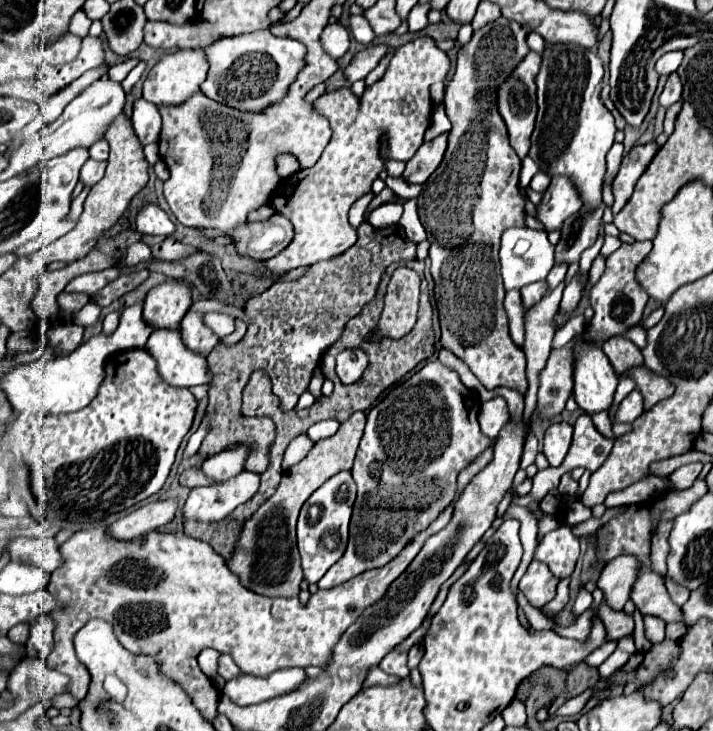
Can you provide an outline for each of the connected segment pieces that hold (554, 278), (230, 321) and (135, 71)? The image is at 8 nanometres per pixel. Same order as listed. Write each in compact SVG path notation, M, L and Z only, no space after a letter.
M554 264L552 272L550 272L550 274L548 274L548 278L546 278L546 282L550 284L550 290L554 290L554 288L564 280L566 270L568 270L568 264Z
M208 312L204 314L204 322L216 332L216 336L228 336L236 330L236 320L222 312Z
M140 61L138 65L135 68L133 68L127 75L127 77L121 82L121 85L126 94L128 94L132 90L134 85L140 80L145 68L146 63Z

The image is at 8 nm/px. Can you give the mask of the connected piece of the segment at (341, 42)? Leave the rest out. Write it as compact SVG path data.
M340 22L328 24L328 28L324 28L322 32L322 46L328 54L332 54L332 58L344 56L344 52L350 46L350 34L346 26L342 26Z

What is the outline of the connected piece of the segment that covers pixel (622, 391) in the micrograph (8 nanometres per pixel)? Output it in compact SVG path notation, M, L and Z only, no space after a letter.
M629 377L620 378L616 392L614 394L614 402L610 408L616 408L621 401L636 387L633 379Z

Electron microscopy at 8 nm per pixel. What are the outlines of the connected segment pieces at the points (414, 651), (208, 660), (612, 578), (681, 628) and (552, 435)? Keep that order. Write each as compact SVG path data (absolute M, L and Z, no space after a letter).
M419 642L417 644L415 644L411 650L409 650L408 652L408 667L411 670L413 670L414 668L416 668L420 662L420 660L422 659L422 656L424 655L424 646L423 643Z
M202 650L202 652L200 652L200 656L197 657L200 670L202 670L208 678L216 676L218 656L220 656L220 652L216 652L216 650Z
M618 556L618 560L612 560L604 566L604 572L598 578L598 588L612 610L618 612L628 602L628 592L632 590L638 570L640 564L636 564L634 556Z
M671 622L665 628L666 637L678 640L687 633L687 626L682 622Z
M558 422L552 424L546 430L544 436L544 456L548 458L550 466L560 466L564 462L564 456L570 448L570 440L572 440L572 426L568 422Z

